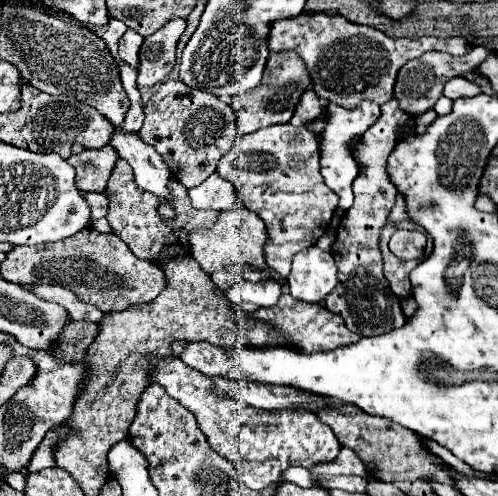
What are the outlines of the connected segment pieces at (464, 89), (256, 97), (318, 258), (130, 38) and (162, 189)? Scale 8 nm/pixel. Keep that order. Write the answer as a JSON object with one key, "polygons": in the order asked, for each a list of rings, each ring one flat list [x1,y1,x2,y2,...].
{"polygons":[[[456,78,456,80,450,80,446,86,444,86,444,96,450,98,450,100,456,100,460,96,476,96,480,94,480,86,470,82,470,80,464,80,464,78]],[[280,52,280,54,270,54,268,64,264,68,264,80,260,80,260,88,254,88,252,92,244,92,244,96,234,96,230,106,236,116,236,126,240,134,252,134,264,126,274,126,274,124,286,124,294,108,304,94,312,86,312,80,308,76,308,70,304,68,304,60,296,56,296,52]],[[312,246,304,252,298,252,292,260,292,270,288,274,290,294,302,302,320,304,328,292,338,284,336,264,330,252,322,252]],[[126,30,126,34,120,38,120,58,134,70,138,70,138,52,140,52,142,40,144,38,134,30]],[[114,128,110,146,116,148,118,156,124,158,132,170,134,170,134,180,140,188,170,200,172,194,168,190,168,182,172,180,172,174,168,166,164,164,162,156,148,144,144,144,138,134,124,134,120,128]]]}

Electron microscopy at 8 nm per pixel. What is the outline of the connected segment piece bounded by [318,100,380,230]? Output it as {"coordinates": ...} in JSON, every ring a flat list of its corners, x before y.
{"coordinates":[[364,100,360,102,356,108,344,108,340,104,332,104,332,102,326,102,324,106,324,112,326,112,326,126,324,126,324,132,320,134,320,174,326,182,326,186,338,194,340,202,338,202,338,208,332,216,332,224,330,228,334,230,336,226,339,226,340,220,343,214,352,206,350,202,350,186,354,182,354,178,358,176,360,168,356,164,356,160,352,158,352,142,356,138,360,138,378,118,380,118,380,106,372,100]]}

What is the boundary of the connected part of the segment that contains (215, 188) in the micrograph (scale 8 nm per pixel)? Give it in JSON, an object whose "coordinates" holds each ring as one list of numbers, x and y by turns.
{"coordinates":[[216,172,206,178,200,186,188,190,190,202,196,210,228,210,232,208,236,194,228,180,220,178]]}

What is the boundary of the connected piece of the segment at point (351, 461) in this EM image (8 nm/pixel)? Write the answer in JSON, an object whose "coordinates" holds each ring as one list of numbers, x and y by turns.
{"coordinates":[[342,448,340,454,336,456,336,460,314,466,312,474,314,476,320,476,320,474,326,474,326,476,330,476,330,474,366,474,366,468,364,468,364,462,360,460,360,456,356,456,356,452]]}

